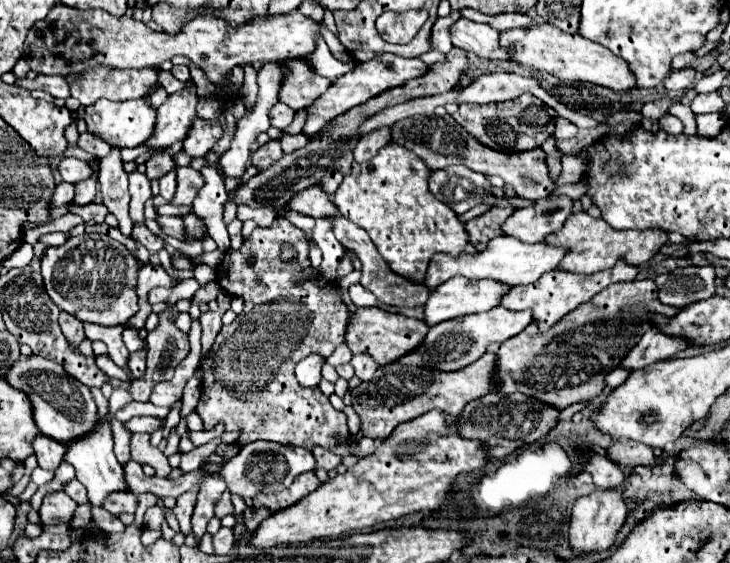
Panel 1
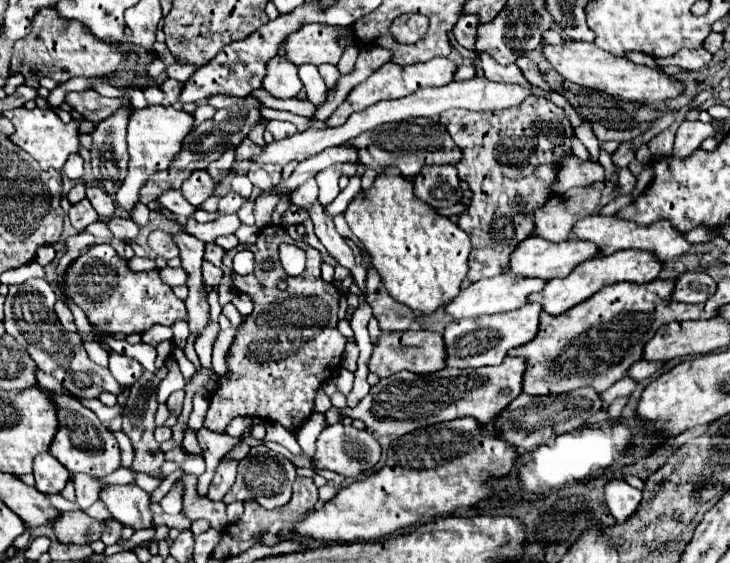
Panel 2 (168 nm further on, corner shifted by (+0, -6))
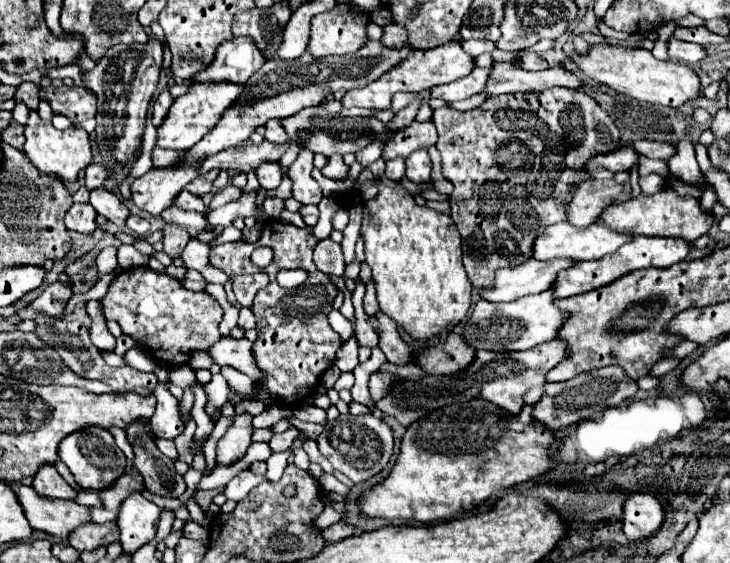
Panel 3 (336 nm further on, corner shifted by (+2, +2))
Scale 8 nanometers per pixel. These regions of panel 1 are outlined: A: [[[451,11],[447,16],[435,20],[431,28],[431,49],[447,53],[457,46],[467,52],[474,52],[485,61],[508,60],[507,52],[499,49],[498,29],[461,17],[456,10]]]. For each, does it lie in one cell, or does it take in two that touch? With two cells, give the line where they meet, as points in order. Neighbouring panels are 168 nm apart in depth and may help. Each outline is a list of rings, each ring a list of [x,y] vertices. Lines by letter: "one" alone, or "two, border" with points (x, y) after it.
A: two, border (461, 17), (458, 17), (448, 30), (451, 38), (450, 41), (453, 45)

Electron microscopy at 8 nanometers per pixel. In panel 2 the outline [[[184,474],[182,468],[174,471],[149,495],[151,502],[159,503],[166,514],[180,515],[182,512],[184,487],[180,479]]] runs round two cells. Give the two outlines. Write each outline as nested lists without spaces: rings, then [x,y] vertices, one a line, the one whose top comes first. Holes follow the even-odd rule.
[[[180,468],[164,478],[163,483],[149,495],[151,502],[160,503],[160,500],[162,500],[172,486],[174,486],[174,482],[179,481],[184,474],[185,471]]]
[[[179,480],[174,482],[174,486],[169,490],[168,494],[160,500],[160,506],[166,514],[180,515],[182,512],[184,487]]]

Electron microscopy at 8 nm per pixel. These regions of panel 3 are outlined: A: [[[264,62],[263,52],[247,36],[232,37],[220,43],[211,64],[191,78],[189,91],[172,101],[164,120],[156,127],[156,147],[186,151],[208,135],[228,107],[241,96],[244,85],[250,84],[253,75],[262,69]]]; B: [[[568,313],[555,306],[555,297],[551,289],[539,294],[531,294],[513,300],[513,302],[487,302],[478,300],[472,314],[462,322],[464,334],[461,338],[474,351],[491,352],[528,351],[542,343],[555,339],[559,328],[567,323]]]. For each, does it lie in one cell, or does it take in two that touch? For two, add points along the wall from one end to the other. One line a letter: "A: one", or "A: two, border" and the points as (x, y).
A: two, border (191, 84), (204, 81), (229, 81), (243, 86)
B: one

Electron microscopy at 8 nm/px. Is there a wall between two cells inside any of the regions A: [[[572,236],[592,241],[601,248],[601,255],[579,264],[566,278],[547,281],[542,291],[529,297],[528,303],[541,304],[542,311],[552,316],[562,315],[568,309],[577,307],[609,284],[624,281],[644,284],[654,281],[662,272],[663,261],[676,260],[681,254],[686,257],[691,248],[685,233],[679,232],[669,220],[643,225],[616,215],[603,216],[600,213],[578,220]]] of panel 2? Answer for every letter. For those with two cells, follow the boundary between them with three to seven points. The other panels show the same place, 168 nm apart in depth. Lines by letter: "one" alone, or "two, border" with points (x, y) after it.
A: two, border (601, 255), (608, 255), (618, 249), (638, 247), (652, 251), (662, 261)

